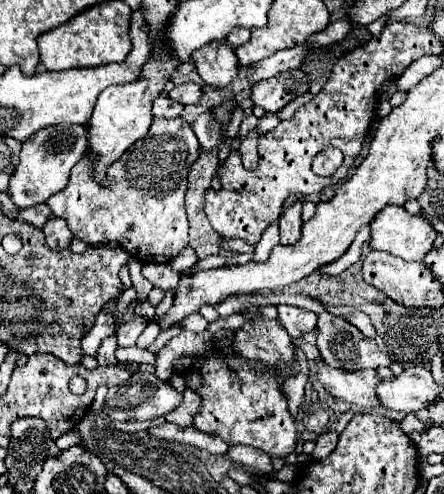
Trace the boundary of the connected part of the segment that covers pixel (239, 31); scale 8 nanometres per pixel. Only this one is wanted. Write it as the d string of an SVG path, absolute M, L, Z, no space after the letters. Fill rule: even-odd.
M235 28L231 33L229 33L229 37L227 37L227 43L231 43L231 45L242 45L246 43L250 39L250 30L246 28Z

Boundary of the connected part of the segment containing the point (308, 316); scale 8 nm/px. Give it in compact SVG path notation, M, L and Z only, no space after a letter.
M275 305L275 307L279 311L279 321L283 323L283 327L293 339L315 329L317 325L317 315L313 311L305 311L293 305Z

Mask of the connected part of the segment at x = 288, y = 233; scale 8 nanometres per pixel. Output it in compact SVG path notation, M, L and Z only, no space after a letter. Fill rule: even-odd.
M297 199L293 205L283 209L283 215L279 219L279 227L281 227L281 245L293 245L299 241L301 237L301 209L303 209L303 201Z

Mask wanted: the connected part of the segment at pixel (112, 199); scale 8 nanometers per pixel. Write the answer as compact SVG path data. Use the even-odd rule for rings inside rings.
M153 119L147 137L131 145L131 149L127 149L127 153L123 153L119 161L107 167L107 177L111 177L111 185L107 185L109 191L101 191L101 185L95 185L95 181L91 181L91 161L87 161L85 155L71 169L67 187L55 193L47 201L47 205L57 217L65 219L73 235L85 243L115 241L141 263L169 263L189 243L187 241L189 223L183 199L187 191L187 173L197 155L199 155L199 141L189 123L185 123L183 119Z

